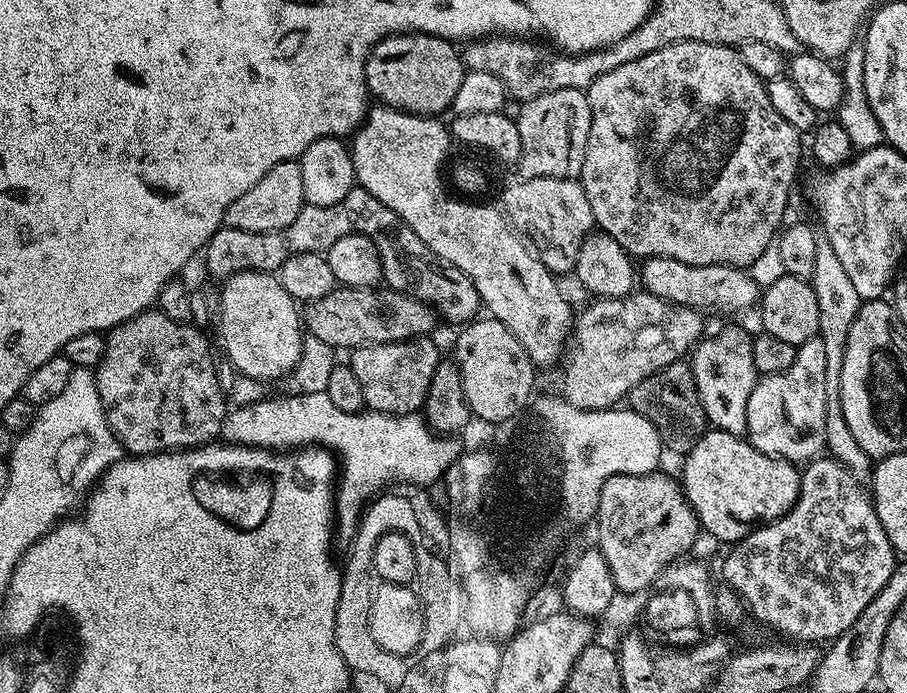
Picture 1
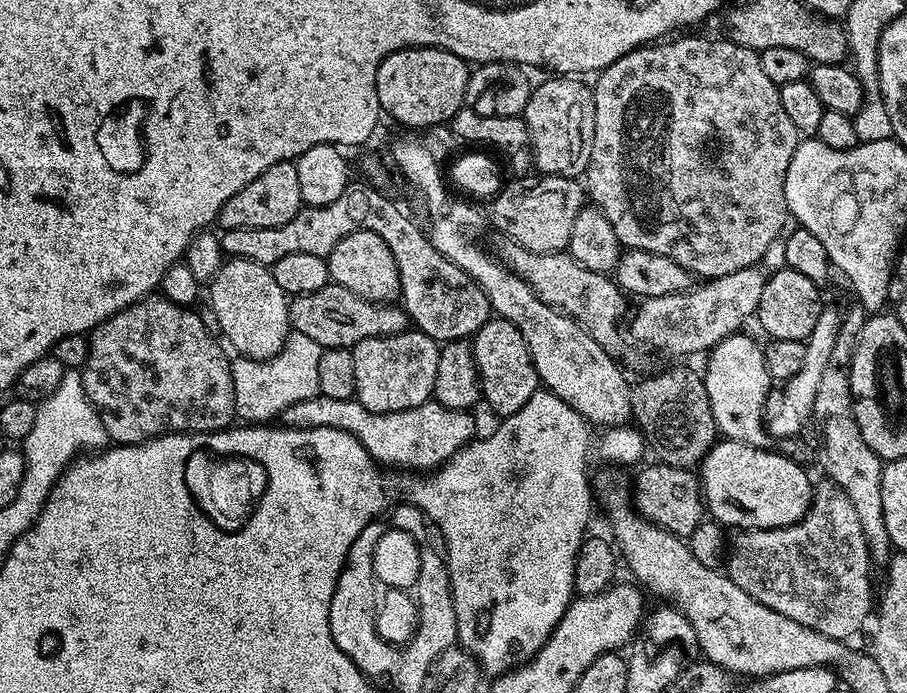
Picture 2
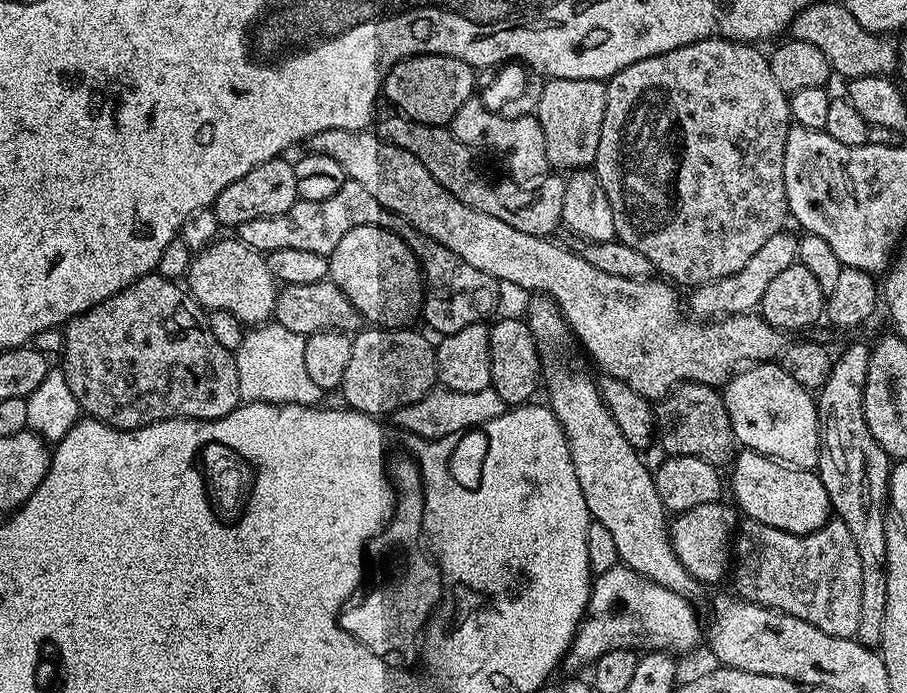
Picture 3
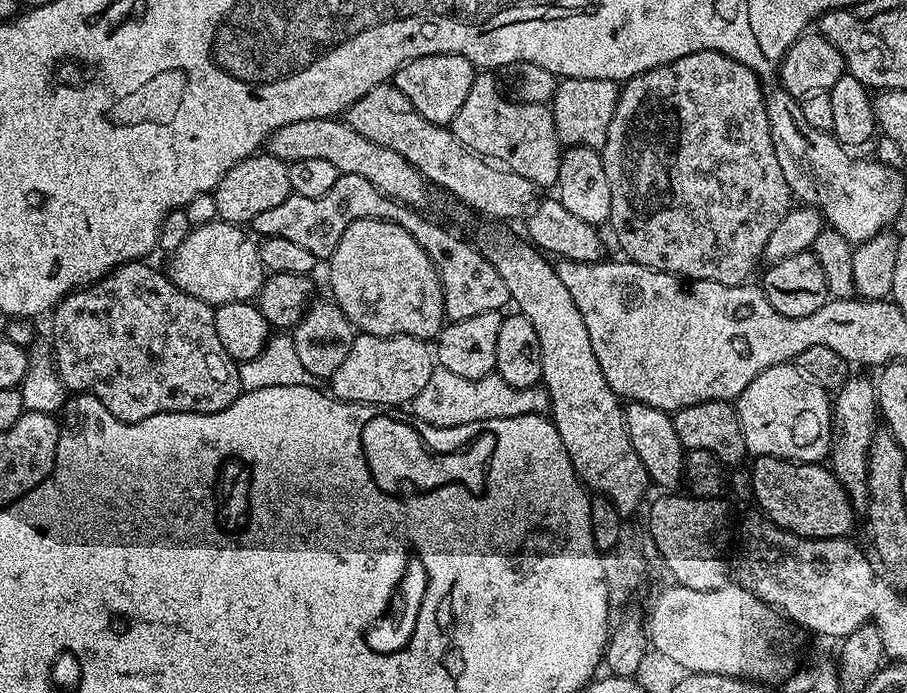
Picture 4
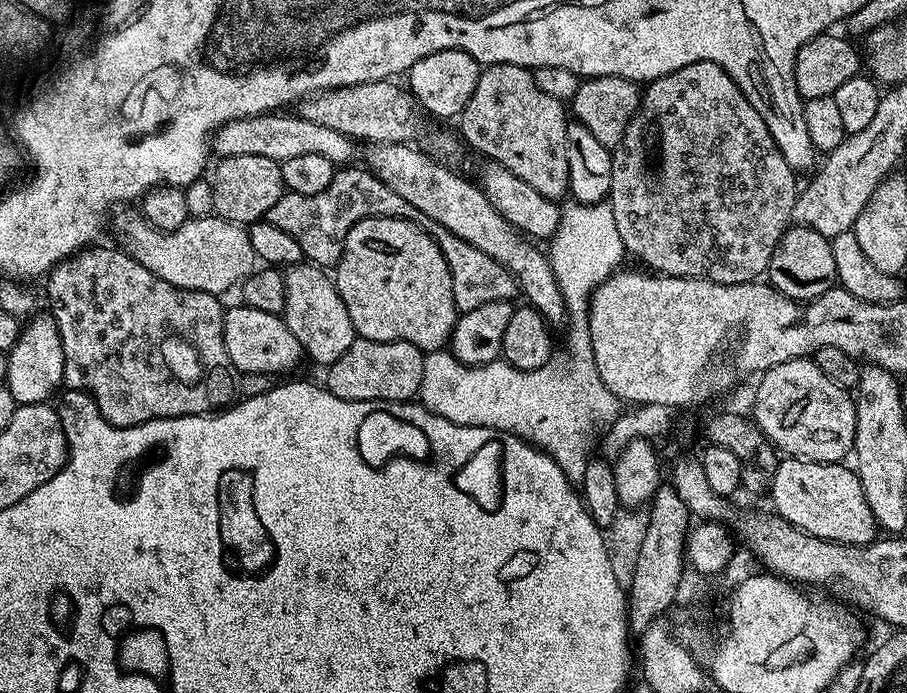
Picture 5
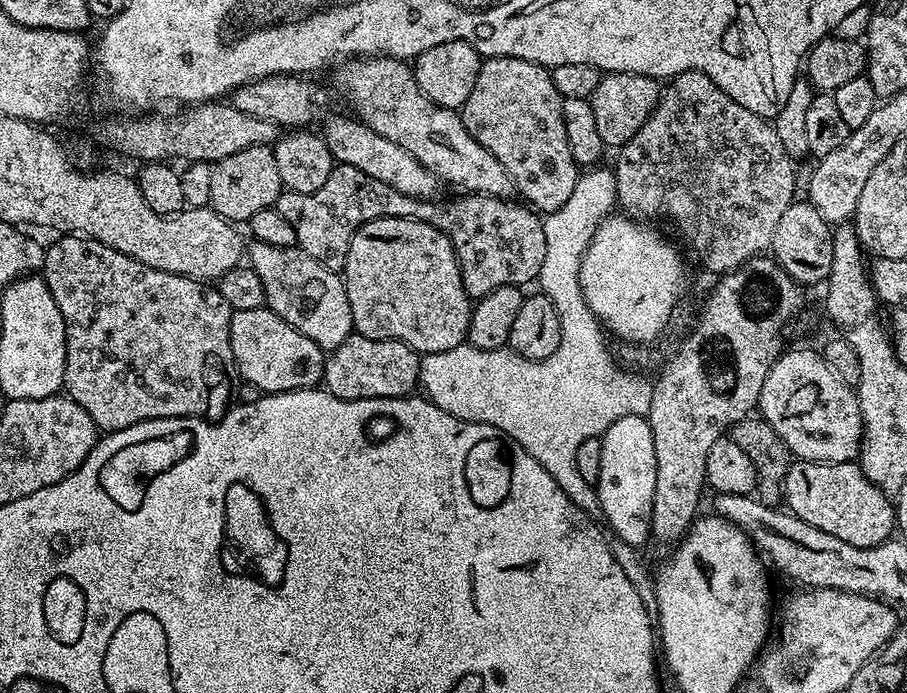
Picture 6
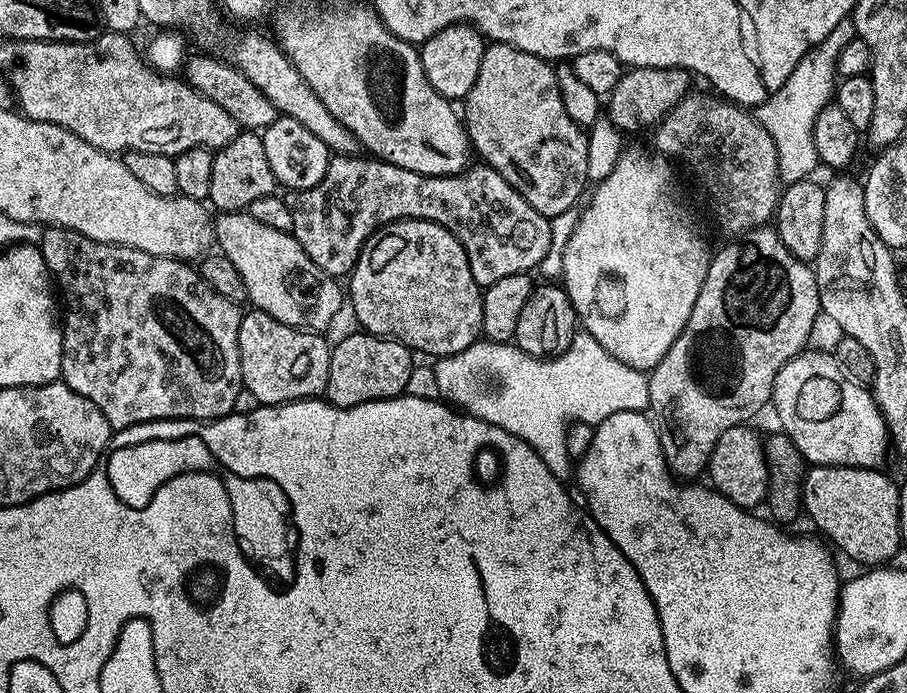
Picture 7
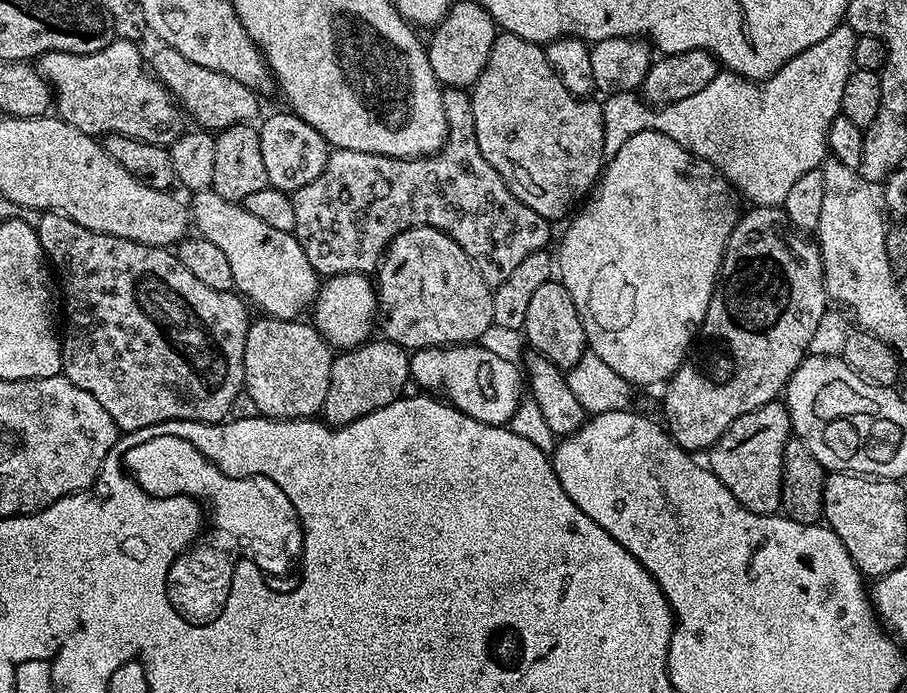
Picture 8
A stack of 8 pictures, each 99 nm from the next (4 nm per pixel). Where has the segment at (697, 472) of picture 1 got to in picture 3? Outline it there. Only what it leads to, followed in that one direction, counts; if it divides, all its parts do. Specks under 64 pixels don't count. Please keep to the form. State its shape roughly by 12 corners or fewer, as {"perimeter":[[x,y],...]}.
{"perimeter":[[757,452],[731,461],[747,519],[808,535],[830,519],[807,468]]}

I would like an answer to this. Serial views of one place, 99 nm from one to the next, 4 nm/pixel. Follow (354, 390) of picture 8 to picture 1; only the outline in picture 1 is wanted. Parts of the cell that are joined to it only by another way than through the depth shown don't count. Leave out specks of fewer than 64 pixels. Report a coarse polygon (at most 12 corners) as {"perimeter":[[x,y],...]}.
{"perimeter":[[432,338],[351,349],[373,412],[423,409],[442,356]]}

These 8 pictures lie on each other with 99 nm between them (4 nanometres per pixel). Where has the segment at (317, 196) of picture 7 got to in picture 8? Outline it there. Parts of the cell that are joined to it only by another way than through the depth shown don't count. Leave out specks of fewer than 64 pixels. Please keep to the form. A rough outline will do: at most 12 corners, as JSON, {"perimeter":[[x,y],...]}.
{"perimeter":[[445,87],[439,152],[338,148],[291,193],[321,277],[371,273],[418,226],[489,286],[549,247],[549,221],[482,158]]}

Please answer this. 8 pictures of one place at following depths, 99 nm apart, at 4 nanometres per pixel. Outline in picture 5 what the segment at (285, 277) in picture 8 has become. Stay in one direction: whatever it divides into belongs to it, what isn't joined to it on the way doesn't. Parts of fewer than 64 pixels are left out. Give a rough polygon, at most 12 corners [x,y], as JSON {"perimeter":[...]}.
{"perimeter":[[287,277],[283,317],[303,355],[332,364],[358,339],[335,279]]}

